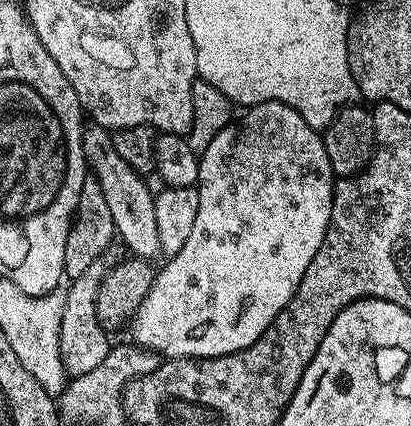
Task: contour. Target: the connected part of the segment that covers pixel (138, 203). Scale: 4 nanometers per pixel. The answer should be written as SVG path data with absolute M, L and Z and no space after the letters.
M91 126L83 132L82 148L86 154L86 166L100 181L100 189L108 200L108 210L112 212L114 230L126 242L129 254L135 259L157 260L162 255L160 232L156 227L155 192L150 191L147 180L120 157L114 143L113 134L104 127Z

